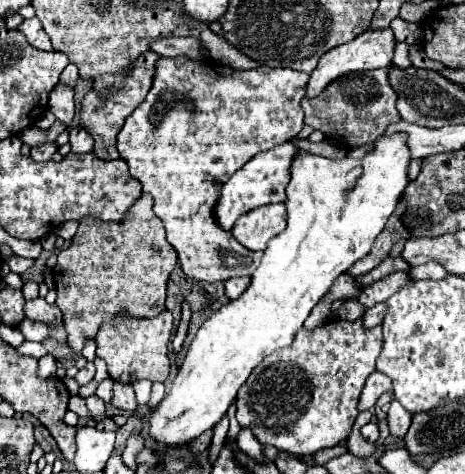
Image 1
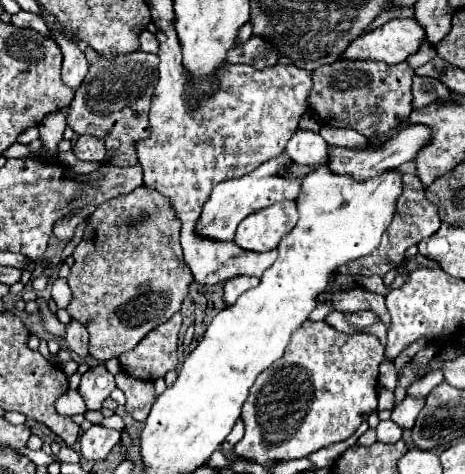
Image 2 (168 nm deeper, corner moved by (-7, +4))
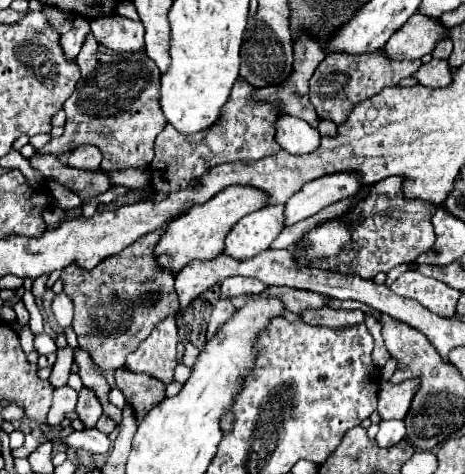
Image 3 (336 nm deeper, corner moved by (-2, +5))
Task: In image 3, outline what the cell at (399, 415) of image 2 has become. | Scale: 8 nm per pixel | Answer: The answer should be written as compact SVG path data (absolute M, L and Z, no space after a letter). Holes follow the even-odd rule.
M419 377L407 379L399 385L381 383L379 407L377 407L381 419L405 419L415 393L419 391L419 385L421 385Z

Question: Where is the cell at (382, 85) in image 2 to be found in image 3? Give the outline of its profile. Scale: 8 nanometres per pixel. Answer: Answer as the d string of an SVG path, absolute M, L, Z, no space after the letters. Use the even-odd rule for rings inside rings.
M383 51L363 53L363 55L349 55L349 53L331 53L327 55L319 67L317 75L313 73L309 81L309 99L317 109L317 115L329 119L337 125L343 125L353 109L353 103L363 99L371 99L383 87L395 87L403 77L411 77L421 67L421 61L391 61L385 57ZM351 89L349 93L345 93ZM353 101L353 103L351 103Z

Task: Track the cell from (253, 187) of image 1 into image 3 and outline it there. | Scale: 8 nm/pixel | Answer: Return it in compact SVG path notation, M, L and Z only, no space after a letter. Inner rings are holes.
M229 185L227 189L221 189L217 195L213 195L203 205L193 205L191 211L183 213L171 225L167 227L167 233L161 237L161 241L155 247L155 257L161 267L169 267L175 273L195 259L213 259L223 251L225 237L233 229L233 225L249 215L251 211L257 211L265 207L269 201L267 193L261 189L255 189L251 185Z

